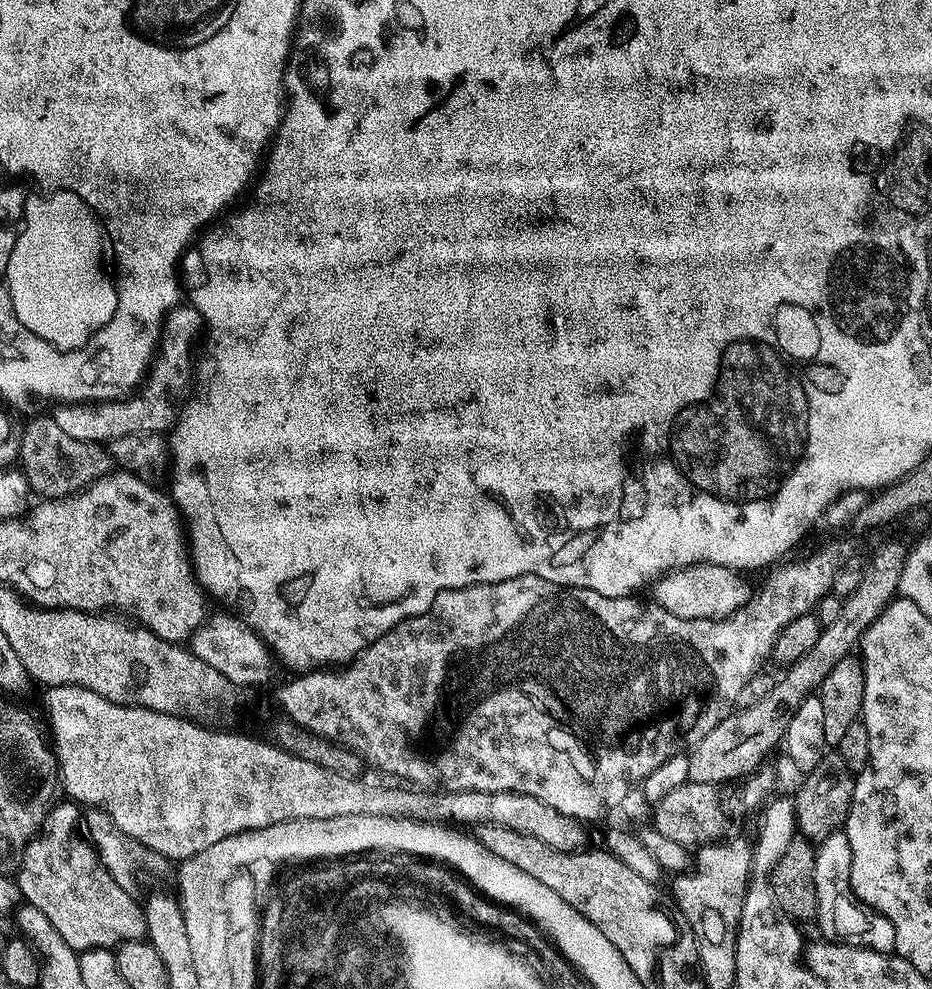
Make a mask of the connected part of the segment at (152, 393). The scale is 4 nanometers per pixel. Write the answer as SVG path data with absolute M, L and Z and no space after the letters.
M181 302L168 313L160 331L160 343L146 383L138 394L119 402L85 402L59 407L54 414L58 427L78 442L108 446L113 440L128 435L164 434L176 427L180 413L194 388L194 362L192 347L205 331L204 319L198 310Z

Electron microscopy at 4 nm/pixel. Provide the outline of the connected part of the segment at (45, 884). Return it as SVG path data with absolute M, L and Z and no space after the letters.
M72 802L60 803L53 803L44 825L18 857L14 879L21 897L50 918L50 926L77 954L87 948L112 950L127 940L144 940L147 926L141 901L122 890L96 857L82 835L81 809Z

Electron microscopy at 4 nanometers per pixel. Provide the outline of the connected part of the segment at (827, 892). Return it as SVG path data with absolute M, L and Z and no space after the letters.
M843 830L831 832L825 840L815 845L816 865L814 866L814 886L818 894L816 920L820 924L819 935L828 942L849 944L855 948L872 948L876 952L891 953L896 947L894 926L880 912L865 908L856 899L850 886L850 838Z

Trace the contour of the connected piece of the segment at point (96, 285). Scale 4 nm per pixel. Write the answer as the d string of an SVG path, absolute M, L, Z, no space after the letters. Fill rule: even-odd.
M106 272L101 276L4 276L4 281L12 298L13 319L64 352L87 344L117 309L116 285Z

